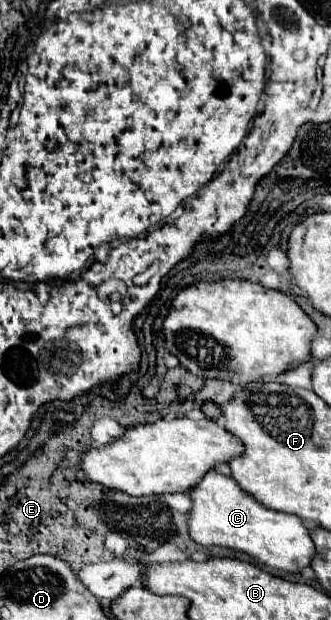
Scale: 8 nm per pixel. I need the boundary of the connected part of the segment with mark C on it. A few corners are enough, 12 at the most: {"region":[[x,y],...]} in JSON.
{"region":[[208,470],[188,490],[188,534],[298,572],[314,542]]}

